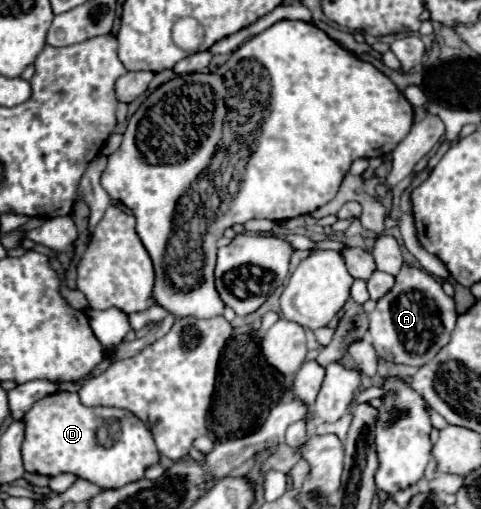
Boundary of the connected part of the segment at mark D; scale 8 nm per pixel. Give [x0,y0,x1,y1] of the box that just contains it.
[22,393,160,489]

